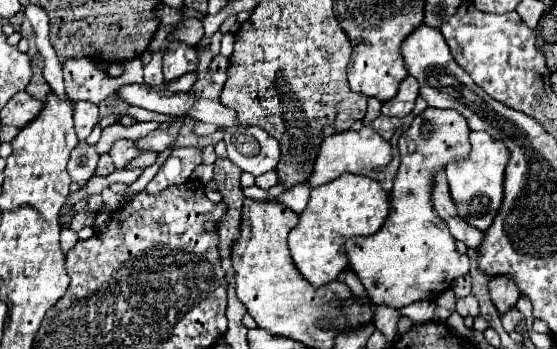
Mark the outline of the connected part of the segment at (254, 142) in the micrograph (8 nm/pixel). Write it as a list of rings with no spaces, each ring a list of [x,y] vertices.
[[[232,126],[224,136],[228,158],[244,172],[260,176],[280,162],[278,140],[258,126]]]

